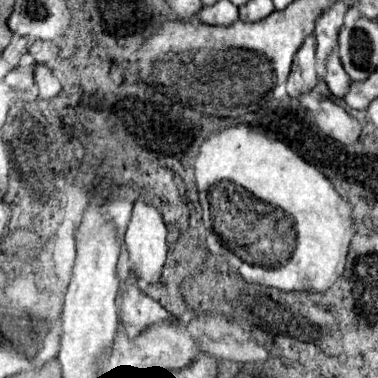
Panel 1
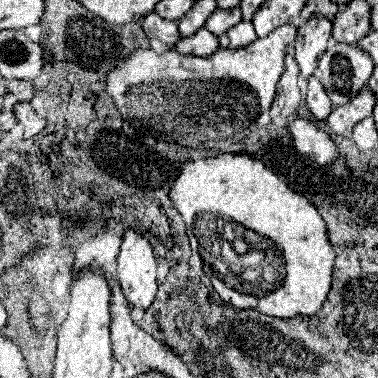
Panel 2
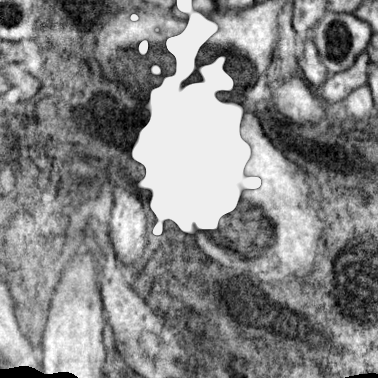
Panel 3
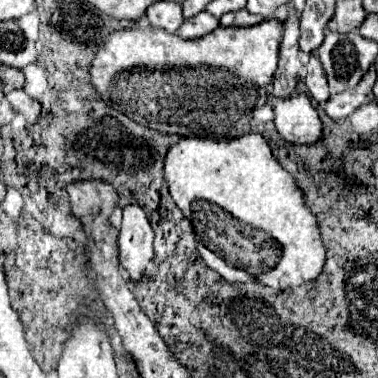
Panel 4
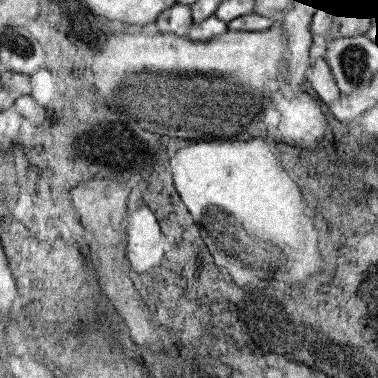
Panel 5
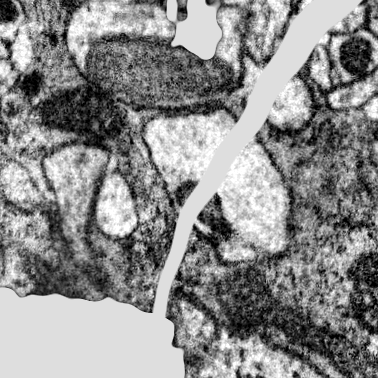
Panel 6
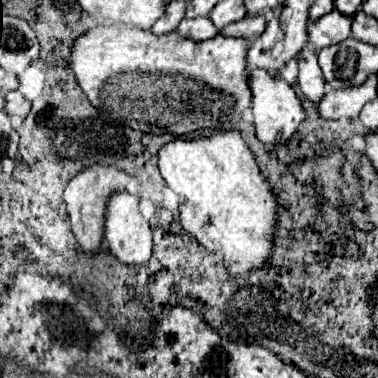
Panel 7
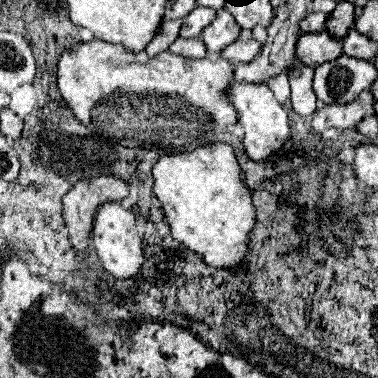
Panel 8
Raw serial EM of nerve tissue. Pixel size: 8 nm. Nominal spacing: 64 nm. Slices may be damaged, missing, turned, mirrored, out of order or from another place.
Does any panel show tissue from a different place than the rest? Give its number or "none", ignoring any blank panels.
none

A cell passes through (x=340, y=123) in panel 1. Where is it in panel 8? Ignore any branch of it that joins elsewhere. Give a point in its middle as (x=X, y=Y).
(x=267, y=128)

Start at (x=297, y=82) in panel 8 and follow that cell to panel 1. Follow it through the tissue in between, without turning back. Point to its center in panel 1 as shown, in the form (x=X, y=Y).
(x=338, y=84)

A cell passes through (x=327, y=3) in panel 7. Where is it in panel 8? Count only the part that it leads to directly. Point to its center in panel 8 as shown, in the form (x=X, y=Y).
(x=316, y=22)

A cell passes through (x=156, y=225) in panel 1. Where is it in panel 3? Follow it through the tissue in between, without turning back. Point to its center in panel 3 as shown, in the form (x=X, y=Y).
(x=128, y=235)

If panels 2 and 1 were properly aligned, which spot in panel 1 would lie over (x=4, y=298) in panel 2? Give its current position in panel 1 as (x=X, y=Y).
(x=12, y=258)

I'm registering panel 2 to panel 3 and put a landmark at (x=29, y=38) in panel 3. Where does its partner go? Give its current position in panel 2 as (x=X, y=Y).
(x=31, y=76)

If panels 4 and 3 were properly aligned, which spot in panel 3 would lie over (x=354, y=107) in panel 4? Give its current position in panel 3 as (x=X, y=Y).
(x=346, y=87)

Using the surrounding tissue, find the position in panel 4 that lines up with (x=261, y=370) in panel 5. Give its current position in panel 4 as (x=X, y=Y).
(x=249, y=365)

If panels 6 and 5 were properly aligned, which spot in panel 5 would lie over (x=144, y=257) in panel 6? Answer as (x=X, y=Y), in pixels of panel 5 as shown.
(x=171, y=284)

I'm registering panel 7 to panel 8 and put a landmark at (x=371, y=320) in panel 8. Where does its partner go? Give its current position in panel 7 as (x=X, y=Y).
(x=376, y=300)

